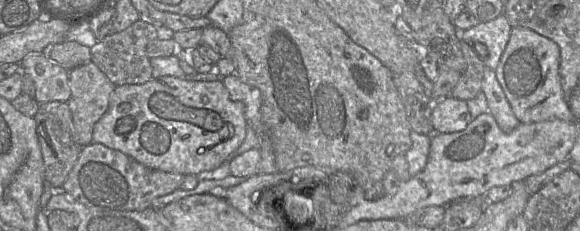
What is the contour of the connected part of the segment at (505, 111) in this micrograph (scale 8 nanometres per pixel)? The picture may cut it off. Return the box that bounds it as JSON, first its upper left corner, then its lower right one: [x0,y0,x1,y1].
[482,68,521,133]

